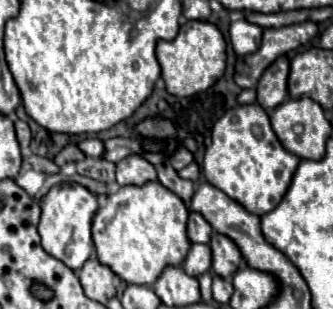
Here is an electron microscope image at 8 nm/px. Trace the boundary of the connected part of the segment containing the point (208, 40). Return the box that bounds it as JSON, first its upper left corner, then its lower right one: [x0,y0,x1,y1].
[156,21,226,97]

